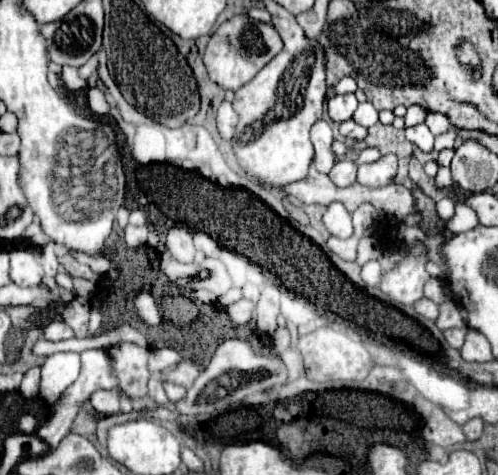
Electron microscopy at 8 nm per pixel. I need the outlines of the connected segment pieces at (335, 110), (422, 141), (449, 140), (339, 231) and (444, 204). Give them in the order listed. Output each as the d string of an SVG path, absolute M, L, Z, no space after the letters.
M347 93L347 95L333 95L329 99L329 117L335 121L335 123L343 123L343 121L349 121L353 117L357 109L357 99L353 93Z
M419 123L415 127L405 129L405 137L415 143L421 151L431 151L433 149L433 135L425 123Z
M451 127L447 133L443 133L443 135L437 135L435 137L435 149L437 151L441 151L441 149L451 149L451 147L455 147L455 143L457 143L457 127Z
M331 203L323 215L323 225L329 229L331 235L339 239L349 239L353 235L351 215L341 203Z
M445 197L445 199L437 201L437 213L439 213L439 217L441 217L441 219L449 221L449 219L455 215L455 201L453 201L453 199L449 199L449 197Z

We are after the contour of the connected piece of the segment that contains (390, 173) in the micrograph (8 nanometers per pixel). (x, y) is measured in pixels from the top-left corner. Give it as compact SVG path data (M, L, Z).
M383 155L373 163L361 165L357 173L357 181L367 187L385 187L395 181L397 175L397 157Z

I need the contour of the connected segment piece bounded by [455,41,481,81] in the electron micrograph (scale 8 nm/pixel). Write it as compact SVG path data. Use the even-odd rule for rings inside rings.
M461 41L461 45L457 45L455 53L457 53L457 59L461 61L461 65L471 69L471 75L477 81L477 77L481 77L481 59L477 57L477 51L473 49L473 45L469 45L467 41Z

